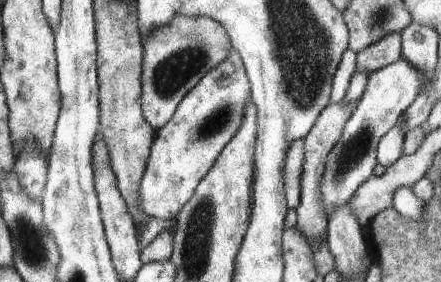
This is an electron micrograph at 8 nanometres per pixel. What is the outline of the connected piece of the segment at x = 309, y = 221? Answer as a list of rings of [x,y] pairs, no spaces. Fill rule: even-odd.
[[[342,101],[336,104],[327,105],[321,110],[317,119],[312,123],[309,133],[302,139],[304,143],[303,165],[300,177],[300,200],[295,209],[296,211],[296,229],[303,233],[307,240],[316,237],[325,236],[327,243],[328,221],[321,205],[319,193],[319,184],[324,170],[324,163],[330,149],[336,145],[336,141],[343,129],[343,124],[350,118],[351,112],[357,104],[345,106]]]

